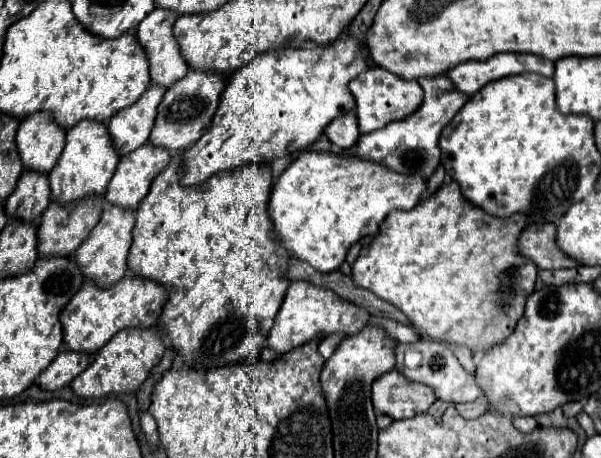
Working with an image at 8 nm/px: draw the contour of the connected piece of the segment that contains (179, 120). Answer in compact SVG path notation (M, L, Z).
M188 70L188 74L180 82L166 90L158 106L156 124L148 142L158 148L168 148L170 152L184 152L210 128L210 120L218 108L222 90L224 80L220 80L220 76L204 76L202 72Z

